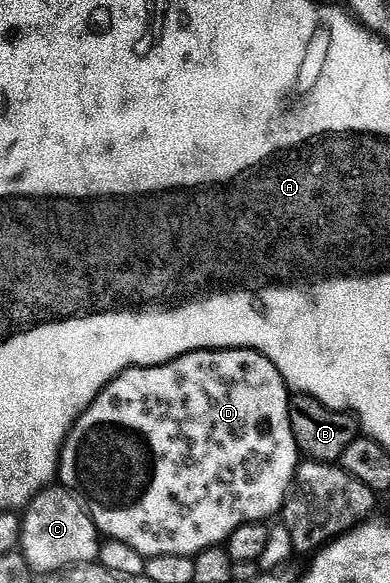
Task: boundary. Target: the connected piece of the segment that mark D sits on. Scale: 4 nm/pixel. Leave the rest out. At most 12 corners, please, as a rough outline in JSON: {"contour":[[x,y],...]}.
{"contour":[[255,349],[126,369],[57,480],[145,558],[281,514],[291,390]]}

